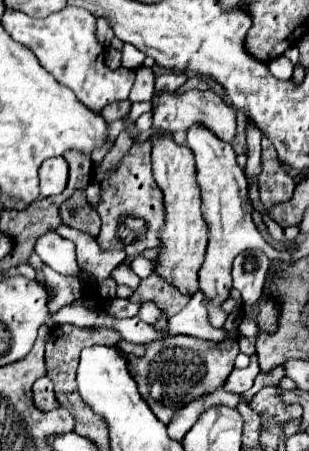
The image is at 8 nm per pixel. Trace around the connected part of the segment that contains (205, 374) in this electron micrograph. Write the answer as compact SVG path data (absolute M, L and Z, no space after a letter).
M175 335L147 343L145 349L145 357L127 355L127 361L135 369L135 381L139 385L141 397L147 401L157 419L165 425L187 403L207 393L213 393L217 387L223 387L227 375L233 371L235 357L239 355L239 345L235 337L223 339L221 343L213 343L189 335Z

